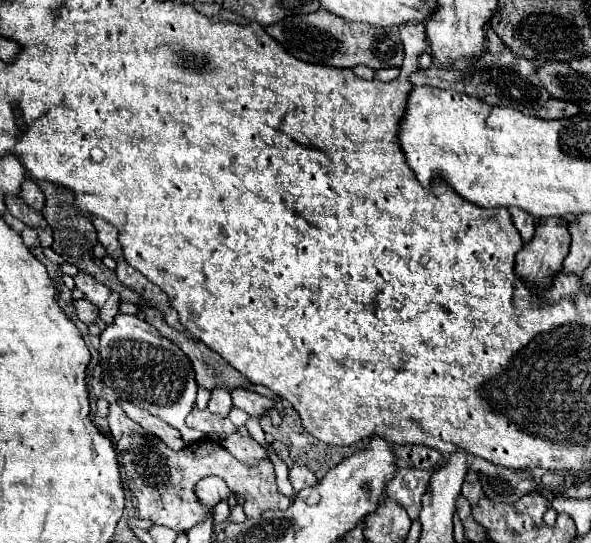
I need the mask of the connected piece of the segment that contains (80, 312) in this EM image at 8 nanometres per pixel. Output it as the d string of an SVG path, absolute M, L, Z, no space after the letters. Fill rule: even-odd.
M79 299L79 301L73 301L73 307L75 307L75 313L77 317L89 325L89 323L95 323L97 321L97 307L93 303L89 303L87 299Z

